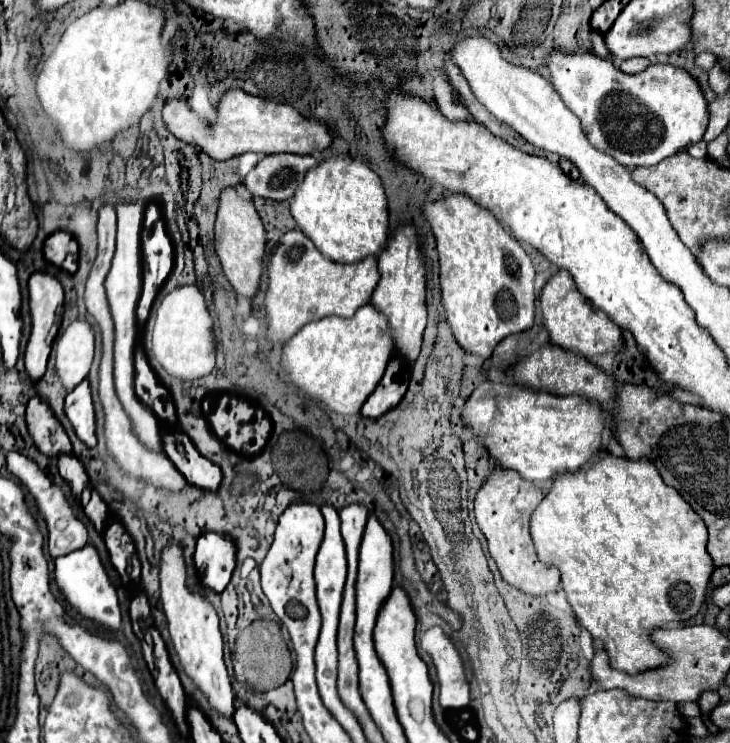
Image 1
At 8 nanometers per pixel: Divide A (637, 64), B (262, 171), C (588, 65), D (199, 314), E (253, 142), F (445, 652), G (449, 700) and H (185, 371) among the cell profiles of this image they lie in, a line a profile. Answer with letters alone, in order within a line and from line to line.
A
B
C
D H
E
F G

